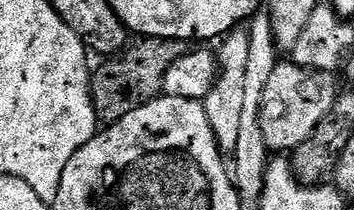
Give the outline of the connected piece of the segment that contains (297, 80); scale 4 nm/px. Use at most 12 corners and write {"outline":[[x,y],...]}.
{"outline":[[275,66],[259,112],[268,150],[293,151],[337,100],[332,74]]}

